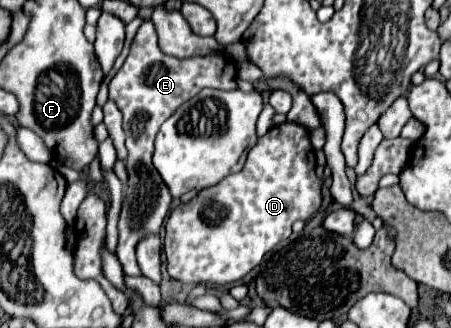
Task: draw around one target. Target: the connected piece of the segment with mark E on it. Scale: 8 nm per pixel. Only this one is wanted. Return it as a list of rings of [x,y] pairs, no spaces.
[[[144,20],[138,28],[130,52],[110,80],[110,100],[114,100],[124,114],[124,132],[126,132],[126,170],[128,184],[124,192],[124,202],[118,218],[118,246],[116,256],[124,266],[128,276],[140,276],[136,264],[136,246],[150,234],[158,234],[164,216],[172,204],[170,190],[164,180],[158,176],[158,170],[152,164],[154,138],[160,126],[182,106],[186,100],[194,98],[202,88],[216,90],[236,90],[236,62],[224,52],[222,56],[192,56],[190,60],[178,60],[176,56],[166,56],[158,48],[158,36],[152,20]]]

